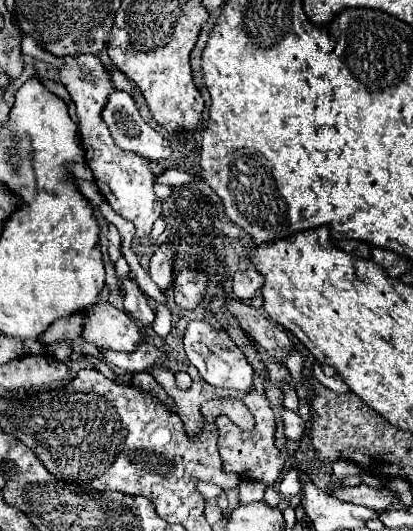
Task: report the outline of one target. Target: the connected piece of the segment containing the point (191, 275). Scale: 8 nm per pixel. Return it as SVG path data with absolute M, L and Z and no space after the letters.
M199 269L179 273L173 289L175 303L183 309L195 309L201 297L205 295L205 285L207 285L207 279Z

